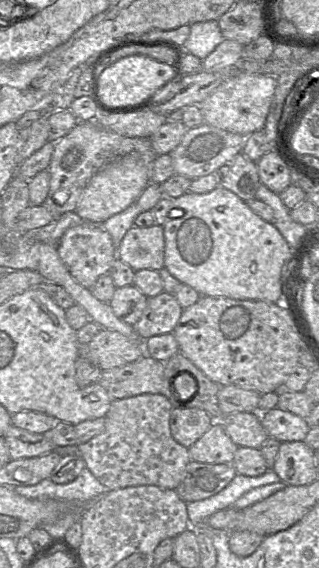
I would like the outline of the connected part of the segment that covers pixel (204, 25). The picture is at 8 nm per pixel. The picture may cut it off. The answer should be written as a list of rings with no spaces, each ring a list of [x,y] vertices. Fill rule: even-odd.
[[[218,20],[196,22],[190,25],[190,35],[184,44],[183,53],[204,60],[224,40]]]

